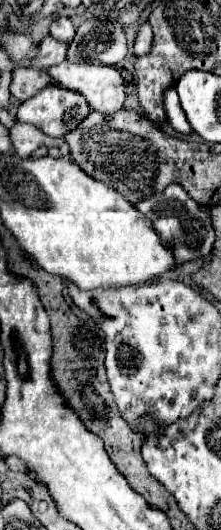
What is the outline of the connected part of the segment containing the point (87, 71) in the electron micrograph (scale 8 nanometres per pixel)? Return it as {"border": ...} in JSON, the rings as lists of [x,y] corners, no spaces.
{"border":[[[62,62],[50,68],[50,76],[56,84],[78,90],[86,96],[90,108],[102,114],[118,112],[126,100],[126,84],[114,66]]]}

